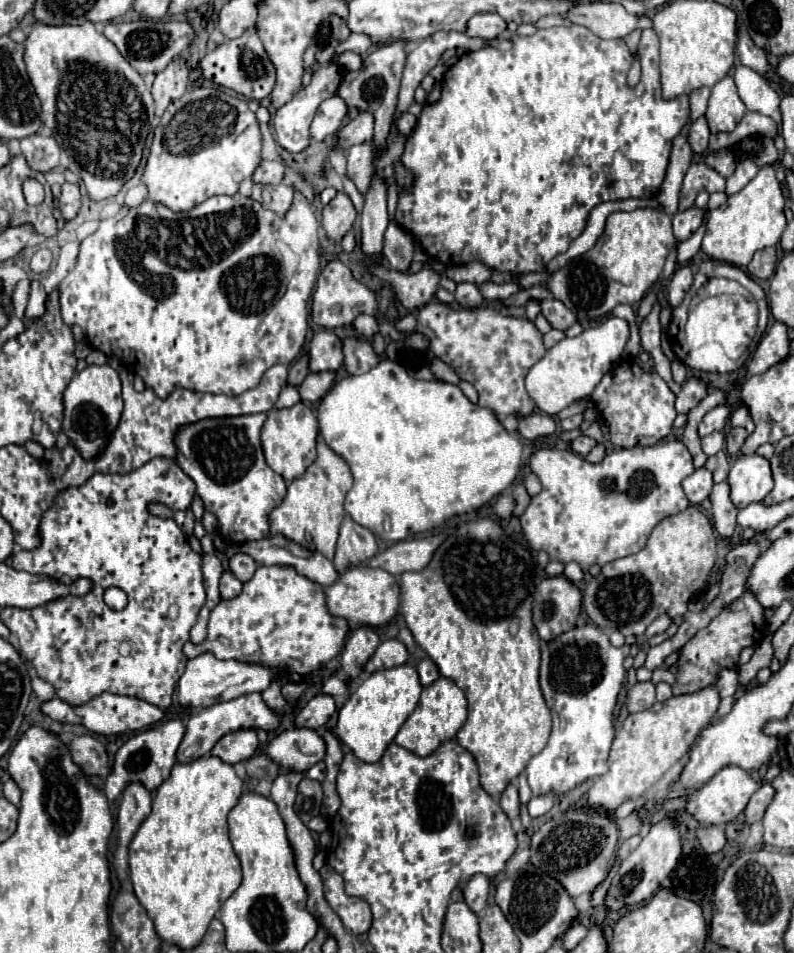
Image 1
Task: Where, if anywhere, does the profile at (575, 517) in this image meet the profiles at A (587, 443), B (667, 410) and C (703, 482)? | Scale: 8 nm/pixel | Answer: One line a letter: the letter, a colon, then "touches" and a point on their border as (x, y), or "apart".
A: touches (575, 452)
B: touches (641, 444)
C: touches (682, 486)

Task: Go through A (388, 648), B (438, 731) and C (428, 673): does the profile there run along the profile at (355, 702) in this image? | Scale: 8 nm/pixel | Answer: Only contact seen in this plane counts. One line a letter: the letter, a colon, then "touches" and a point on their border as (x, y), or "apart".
A: touches (386, 669)
B: touches (409, 714)
C: touches (418, 676)

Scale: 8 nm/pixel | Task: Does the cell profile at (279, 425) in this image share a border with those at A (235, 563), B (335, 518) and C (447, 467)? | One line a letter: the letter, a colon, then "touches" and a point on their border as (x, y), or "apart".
A: apart
B: touches (310, 463)
C: touches (317, 422)

